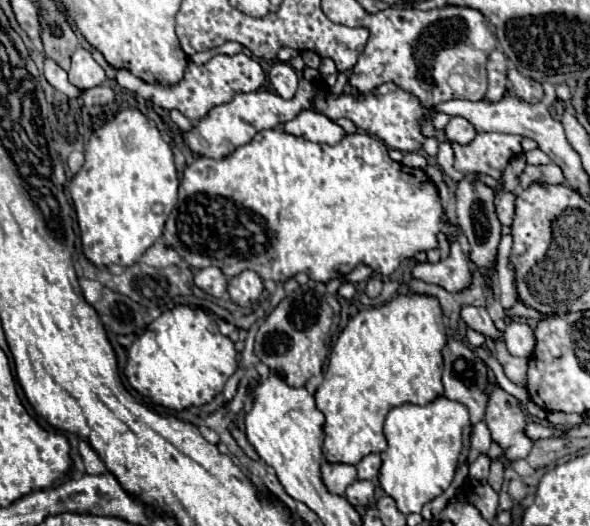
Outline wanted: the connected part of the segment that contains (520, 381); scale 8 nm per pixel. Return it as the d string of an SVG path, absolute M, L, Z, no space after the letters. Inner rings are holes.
M503 341L495 343L497 347L497 359L505 369L505 375L509 377L509 381L513 381L515 385L525 387L527 385L527 363L529 359L521 359L521 357L513 357Z

